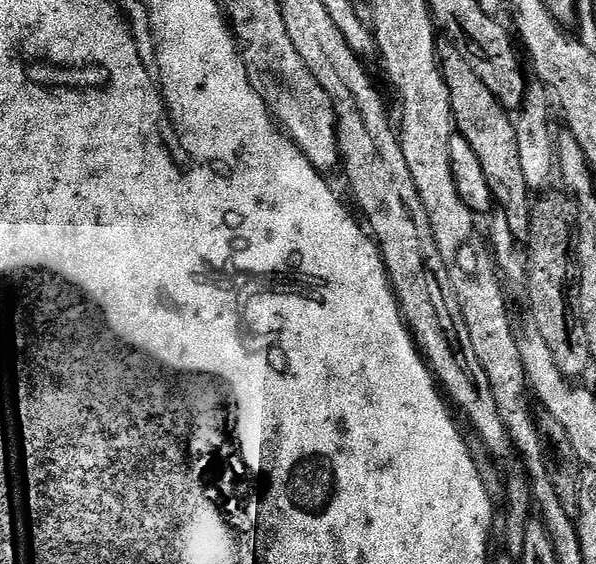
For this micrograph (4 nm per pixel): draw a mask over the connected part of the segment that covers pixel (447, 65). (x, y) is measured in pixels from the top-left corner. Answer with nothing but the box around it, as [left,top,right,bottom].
[441,52,530,238]

